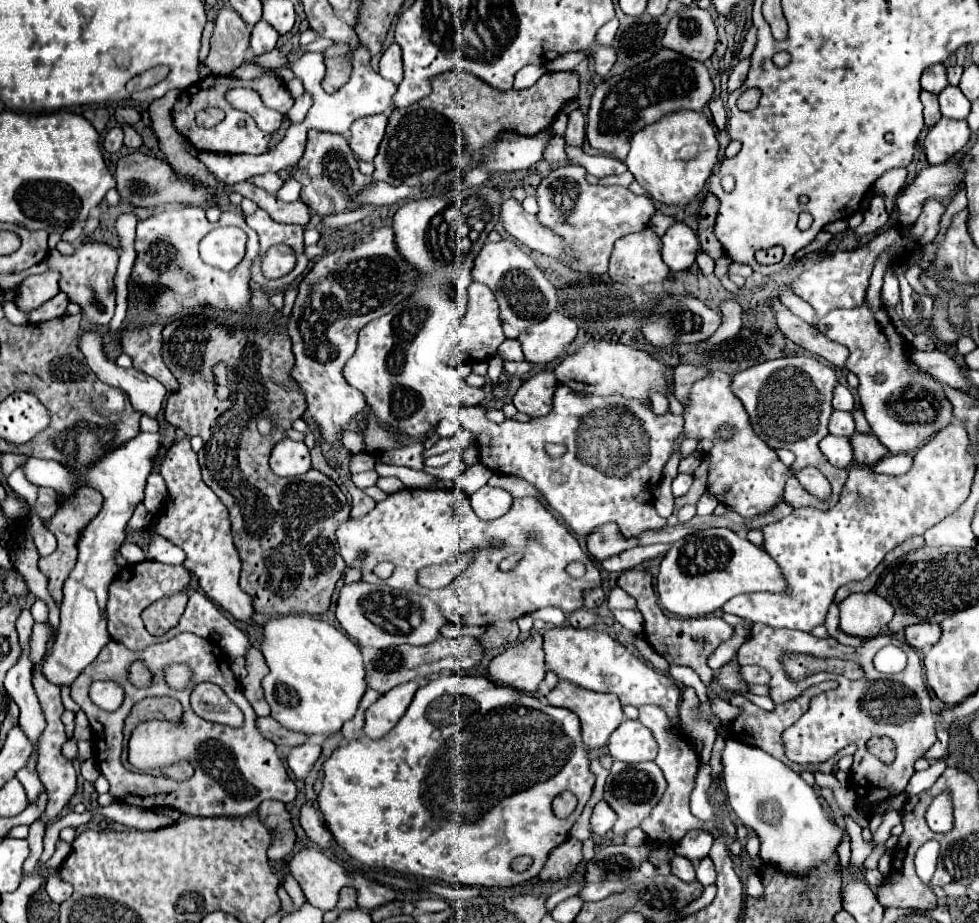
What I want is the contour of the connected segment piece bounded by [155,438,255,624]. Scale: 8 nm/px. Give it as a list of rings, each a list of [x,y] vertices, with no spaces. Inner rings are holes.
[[[189,438],[177,440],[167,450],[167,456],[161,464],[161,476],[167,482],[169,500],[159,514],[159,522],[155,528],[157,534],[165,536],[185,552],[187,558],[183,566],[197,576],[199,586],[215,604],[227,610],[235,620],[251,624],[255,608],[251,596],[239,588],[241,560],[233,546],[229,514],[223,502],[217,498],[217,494],[201,480],[197,454],[193,452]]]

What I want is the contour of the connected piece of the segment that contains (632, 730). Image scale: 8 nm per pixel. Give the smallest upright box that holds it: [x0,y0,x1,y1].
[607,720,657,764]

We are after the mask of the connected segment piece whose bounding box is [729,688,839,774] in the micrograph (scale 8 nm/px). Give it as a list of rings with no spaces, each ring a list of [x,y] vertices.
[[[809,688],[809,690],[805,690],[801,696],[797,696],[795,700],[789,700],[789,702],[783,702],[783,704],[777,704],[777,708],[773,710],[773,712],[765,712],[765,710],[761,710],[761,708],[757,708],[757,706],[753,706],[747,698],[741,698],[741,696],[731,696],[731,700],[729,700],[729,704],[731,706],[735,706],[735,708],[739,708],[741,712],[735,716],[735,720],[729,724],[729,732],[731,732],[731,738],[735,738],[735,740],[741,740],[741,742],[745,742],[745,744],[751,744],[751,746],[757,746],[757,748],[761,748],[761,750],[765,750],[767,754],[771,754],[771,756],[775,756],[775,758],[779,758],[781,762],[785,762],[791,770],[795,770],[795,772],[803,772],[803,770],[809,770],[809,772],[827,772],[827,774],[831,774],[833,772],[833,768],[835,768],[835,764],[839,762],[839,758],[831,758],[831,760],[827,760],[827,762],[823,762],[823,764],[811,764],[811,766],[801,766],[801,764],[795,764],[795,762],[789,762],[785,756],[783,756],[783,746],[781,746],[781,734],[785,732],[785,728],[789,728],[791,724],[795,724],[807,710],[809,710],[809,702],[811,702],[811,698],[813,698],[813,690]]]

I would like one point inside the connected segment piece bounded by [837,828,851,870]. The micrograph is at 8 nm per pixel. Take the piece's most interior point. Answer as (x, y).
(844, 849)

